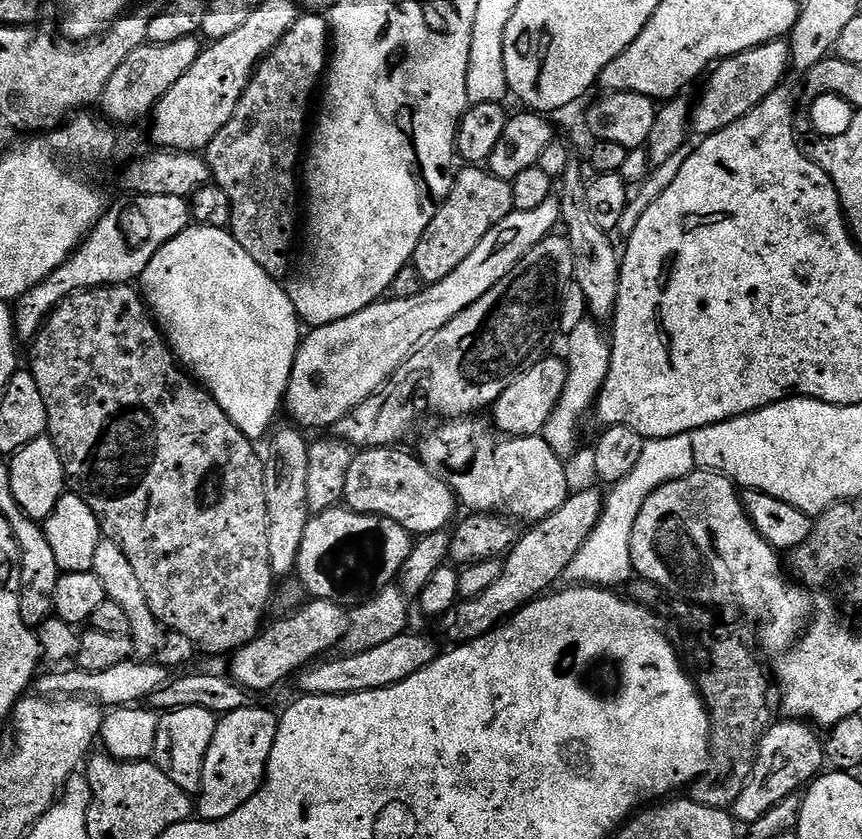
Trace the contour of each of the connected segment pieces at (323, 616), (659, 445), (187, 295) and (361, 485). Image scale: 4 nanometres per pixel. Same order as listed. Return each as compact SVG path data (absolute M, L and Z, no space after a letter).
M312 598L292 615L273 619L267 627L256 633L249 644L236 649L231 657L231 679L241 688L255 694L278 687L287 676L295 677L301 670L328 654L323 652L330 651L335 644L337 647L343 641L350 627L350 616L340 608L343 607L337 601Z
M683 432L677 436L657 440L645 439L638 466L634 466L634 470L630 470L630 474L626 474L626 478L619 484L611 485L610 491L605 495L604 513L600 516L598 526L594 526L590 538L586 538L578 554L574 554L574 562L570 562L566 573L567 579L609 590L615 589L615 584L624 584L628 579L633 579L630 538L634 534L634 522L642 506L646 506L646 498L650 498L652 491L666 482L686 478L694 471L697 471L694 462L694 442L689 433Z
M190 226L182 234L178 234L178 238L166 242L166 246L162 246L162 250L158 250L158 254L154 254L154 258L150 258L146 270L140 276L138 288L144 297L144 303L148 305L156 323L159 324L161 332L164 333L164 339L168 341L168 346L177 361L213 396L218 402L218 406L222 406L224 413L234 422L234 426L238 426L238 430L242 430L244 436L253 442L260 442L260 439L263 441L269 435L268 427L275 422L276 415L282 412L282 405L288 395L288 379L292 373L296 351L300 349L302 339L302 331L300 332L302 321L296 315L294 302L288 297L287 287L277 277L266 274L266 270L262 270L262 266L258 266L258 262L254 262L251 254L237 242L236 237L228 228Z
M393 446L357 451L346 474L343 503L356 512L370 512L390 518L420 538L447 529L453 523L452 515L458 509L455 492L446 480L431 472L420 461L419 455L412 453L411 456L400 450Z

